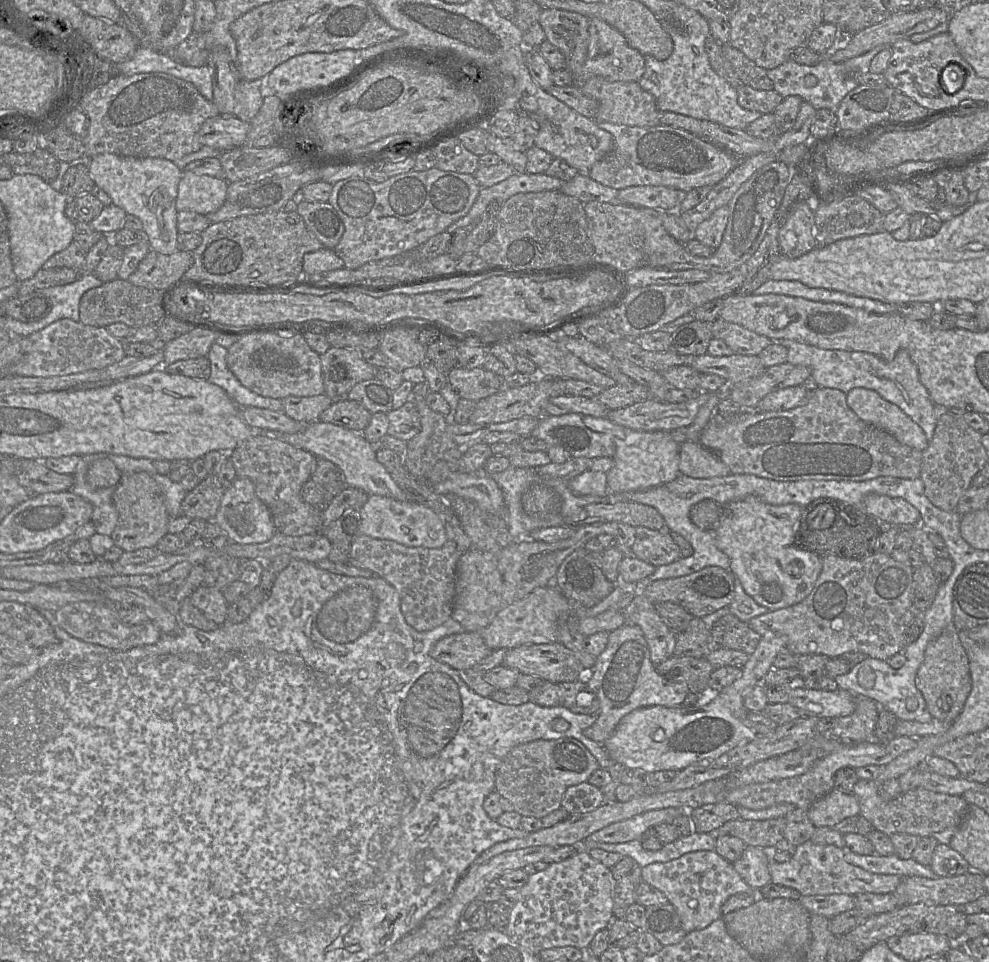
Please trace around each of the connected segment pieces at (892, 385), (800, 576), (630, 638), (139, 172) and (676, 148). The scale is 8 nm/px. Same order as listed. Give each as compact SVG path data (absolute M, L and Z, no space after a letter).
M778 339L778 340L772 340L772 342L776 342L778 344L781 344L783 346L785 346L788 350L788 357L787 357L787 362L793 364L793 365L800 365L800 366L804 366L806 368L808 368L811 372L810 375L810 382L809 385L813 386L813 387L821 387L821 388L835 388L835 389L839 389L842 392L844 392L845 394L848 393L851 389L853 388L866 388L866 389L871 389L876 391L883 399L885 399L888 402L891 402L895 405L897 405L905 414L907 414L916 424L918 424L921 429L924 431L926 438L928 441L931 441L931 439L933 438L934 432L935 432L935 428L937 425L937 421L939 416L944 413L944 412L948 412L948 411L957 411L957 410L949 410L948 408L944 407L944 406L940 406L934 403L934 401L932 400L932 398L930 397L927 389L925 388L925 386L921 383L920 379L919 379L919 374L918 374L918 370L916 365L914 364L914 362L912 361L909 353L905 350L905 349L900 349L895 357L891 360L891 361L886 361L874 354L871 353L867 353L867 352L861 352L861 351L844 351L844 350L830 350L830 349L823 349L823 348L819 348L816 346L812 346L806 343L802 343L802 342L798 342L798 341L794 341L794 340L790 340L790 339Z
M747 496L723 506L721 523L713 532L717 547L729 557L730 570L739 578L746 593L770 611L792 606L805 599L822 570L823 557L796 545L804 510L798 504L771 505L755 496Z
M625 623L608 633L605 650L597 657L595 666L586 675L588 686L596 694L600 708L596 722L583 730L583 735L601 745L613 734L620 720L643 707L678 708L690 692L684 683L673 683L658 674L650 659L650 651L641 629Z
M112 153L88 158L90 177L112 199L115 206L138 217L147 235L150 249L172 254L177 248L176 198L182 171L170 160L157 157L133 157Z
M605 121L596 123L612 135L613 145L586 174L600 184L616 190L634 186L665 186L688 193L695 188L714 186L743 158L673 126L638 127Z

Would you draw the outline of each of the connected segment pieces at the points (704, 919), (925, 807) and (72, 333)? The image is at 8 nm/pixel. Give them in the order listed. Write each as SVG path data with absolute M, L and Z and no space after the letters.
M696 851L696 852L689 852L686 853L684 855L682 855L681 857L668 861L668 862L655 862L655 863L651 863L643 868L641 868L641 879L643 882L646 882L648 884L650 884L651 886L657 888L659 891L661 891L668 899L668 902L671 903L679 917L682 923L683 928L685 929L685 931L687 933L694 931L694 930L700 930L703 928L706 928L707 926L709 926L713 921L723 917L722 915L722 911L721 911L721 907L724 904L724 902L732 895L737 894L737 893L746 893L746 892L754 892L756 894L758 894L758 892L756 890L754 890L752 887L750 887L742 878L741 876L738 874L738 872L734 869L732 863L730 863L729 861L727 861L726 859L724 859L723 857L721 857L718 853L716 853L715 851Z
M858 779L852 794L857 798L860 814L874 827L889 836L893 834L910 834L927 837L947 828L957 828L963 821L969 804L962 796L937 793L919 787L892 800L884 800L879 792L879 784L874 780Z
M60 319L42 330L21 338L21 345L21 358L7 368L7 375L64 376L102 369L121 361L126 356L121 340L111 335L105 327L84 325L71 319Z

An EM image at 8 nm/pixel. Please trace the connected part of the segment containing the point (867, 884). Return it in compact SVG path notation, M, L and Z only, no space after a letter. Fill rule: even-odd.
M811 840L796 846L792 850L791 859L787 862L780 863L770 859L769 872L771 882L794 888L798 890L802 896L893 893L903 878L899 875L868 872L846 861L842 848L834 845L816 844Z

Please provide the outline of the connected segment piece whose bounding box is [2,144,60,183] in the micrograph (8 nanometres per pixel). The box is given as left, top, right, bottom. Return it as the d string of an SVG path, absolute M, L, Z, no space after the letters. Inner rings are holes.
M42 144L33 153L18 153L12 151L3 154L3 164L10 167L13 174L37 175L48 183L52 183L58 176L60 161Z

